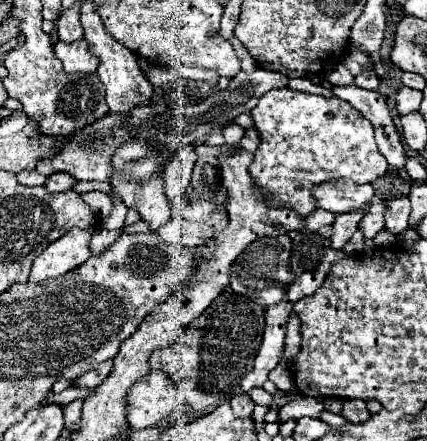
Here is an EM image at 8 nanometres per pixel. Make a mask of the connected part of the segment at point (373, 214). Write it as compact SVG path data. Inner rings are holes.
M375 199L369 211L363 215L359 229L365 233L365 239L373 239L379 231L385 229L385 211L387 211L387 201L389 199Z

